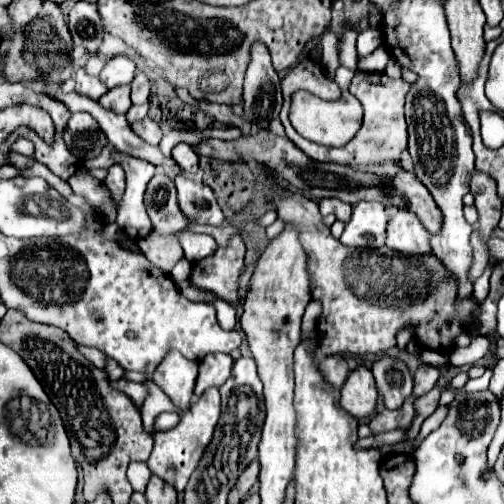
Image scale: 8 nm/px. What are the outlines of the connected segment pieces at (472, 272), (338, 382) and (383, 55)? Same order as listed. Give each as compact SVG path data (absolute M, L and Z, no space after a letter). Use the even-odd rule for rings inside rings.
M477 230L471 234L471 246L473 246L473 262L469 268L469 280L471 280L471 284L475 284L475 280L483 274L483 270L487 266L487 252L477 236Z
M335 354L335 356L327 356L327 358L321 358L319 360L319 368L321 372L325 374L325 378L335 384L335 388L341 388L349 376L349 366L347 366L347 360L341 356L341 354Z
M381 46L371 56L359 60L359 70L365 70L365 72L383 72L387 60L389 60L389 52Z

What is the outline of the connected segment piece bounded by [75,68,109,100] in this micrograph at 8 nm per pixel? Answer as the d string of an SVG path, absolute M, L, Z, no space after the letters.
M83 68L77 70L75 82L77 82L77 92L79 92L79 94L85 94L85 96L91 96L93 100L99 100L99 98L109 90L109 88L99 80L99 76L87 74Z

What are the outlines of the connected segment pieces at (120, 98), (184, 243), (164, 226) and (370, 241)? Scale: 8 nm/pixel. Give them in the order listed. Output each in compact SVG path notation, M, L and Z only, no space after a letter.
M115 86L115 88L111 88L111 90L99 100L99 104L101 104L103 108L113 110L113 112L125 114L125 112L131 108L129 92L131 92L129 86Z
M191 230L179 232L179 244L181 244L181 248L185 252L185 258L189 262L203 260L205 256L209 256L217 250L217 244L215 244L213 236L197 234L197 232L191 232Z
M163 172L155 174L151 178L151 182L147 184L145 206L147 206L147 214L153 222L153 228L159 234L175 234L189 226L187 216L183 216L183 212L177 204L175 184Z
M359 202L353 206L353 216L345 224L341 242L353 248L379 248L385 244L385 226L389 214L379 202Z

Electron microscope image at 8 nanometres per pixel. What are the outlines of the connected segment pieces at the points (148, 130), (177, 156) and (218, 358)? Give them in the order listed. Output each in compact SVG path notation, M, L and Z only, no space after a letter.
M143 118L141 122L133 122L131 128L133 128L133 132L135 132L139 138L143 138L145 142L149 142L151 146L157 146L157 144L161 142L163 132L161 132L159 124L157 124L155 120L151 120L151 118Z
M185 142L177 144L177 146L173 148L173 160L177 162L177 166L179 166L183 172L187 172L187 174L195 174L195 172L197 172L199 158L197 158L195 150L193 150L189 144L185 144Z
M207 354L199 362L199 376L195 384L195 396L201 396L211 386L221 386L231 376L233 358L229 354Z

